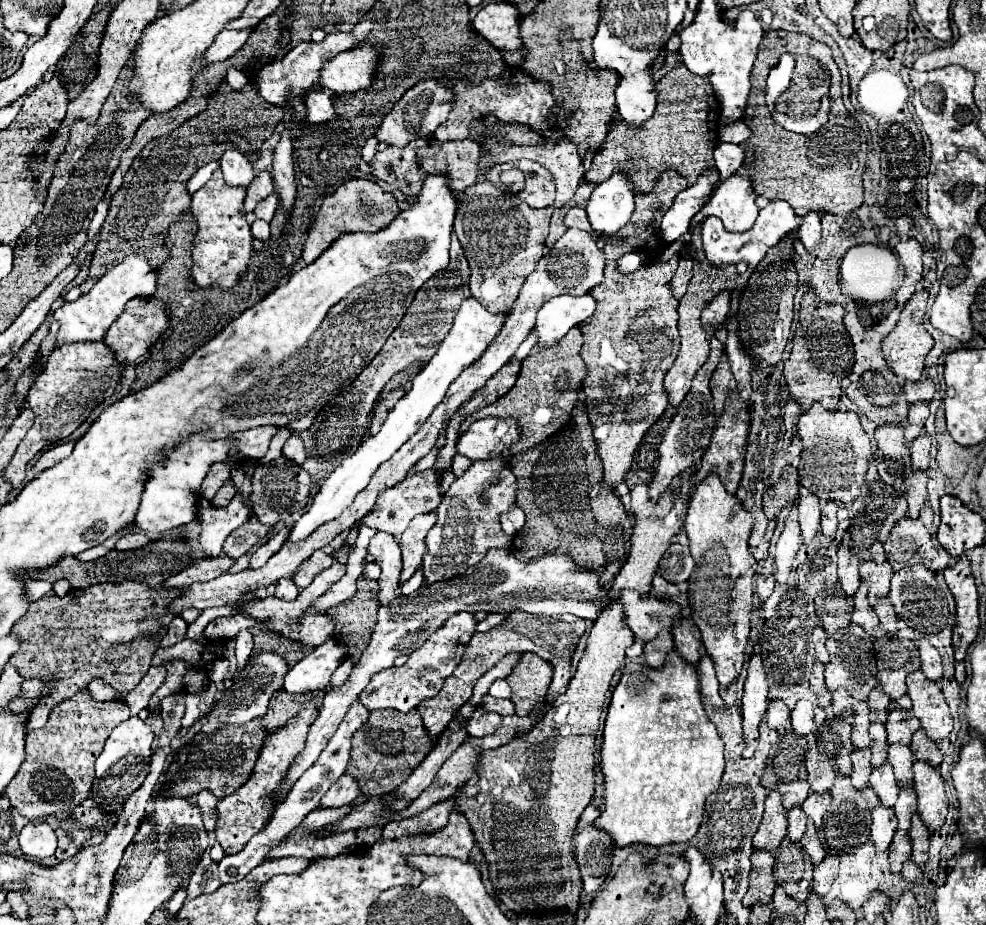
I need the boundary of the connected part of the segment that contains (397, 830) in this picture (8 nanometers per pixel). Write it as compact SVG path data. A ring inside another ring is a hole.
M441 800L439 804L433 804L425 812L415 814L413 818L401 818L393 820L385 826L385 838L399 838L405 834L421 834L421 832L437 832L439 828L447 826L449 814L455 810L455 800Z

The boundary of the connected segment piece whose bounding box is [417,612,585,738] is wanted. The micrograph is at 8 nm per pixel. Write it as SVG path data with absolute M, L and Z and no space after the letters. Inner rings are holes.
M511 612L507 616L507 620L499 626L499 628L491 628L491 632L475 632L471 642L465 648L465 654L459 662L459 666L455 668L455 672L445 680L441 692L429 700L423 700L417 710L423 718L423 724L429 732L429 736L439 736L447 724L453 720L455 712L469 702L471 698L471 690L475 686L475 682L491 668L495 666L505 654L509 652L517 652L517 654L525 654L525 652L533 652L537 656L541 656L543 660L551 662L555 668L555 676L553 676L553 684L549 686L549 694L547 694L547 702L555 704L555 700L565 692L569 680L571 680L571 656L575 652L577 640L583 636L585 632L585 620L577 618L573 614L563 614L563 616L537 616L537 614L527 614L527 612Z

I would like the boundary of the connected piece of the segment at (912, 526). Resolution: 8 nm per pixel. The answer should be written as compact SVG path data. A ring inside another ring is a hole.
M929 502L921 506L919 518L901 518L899 524L893 526L887 542L885 542L885 554L889 564L893 566L895 574L891 578L891 592L889 598L899 614L899 618L921 632L941 654L943 658L943 678L953 680L953 648L951 648L951 632L955 624L955 600L951 590L947 588L943 580L943 570L951 566L951 556L943 552L943 548L931 550L927 556L921 554L923 544L937 544L935 536L935 512Z

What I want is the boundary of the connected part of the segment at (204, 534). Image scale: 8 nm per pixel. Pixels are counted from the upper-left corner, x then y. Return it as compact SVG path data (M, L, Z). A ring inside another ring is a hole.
M235 496L229 506L223 508L211 508L209 502L203 498L199 502L199 514L197 518L203 522L203 530L199 536L199 542L207 556L215 558L223 552L225 538L239 528L243 522L249 520L249 510L243 504L241 496Z

